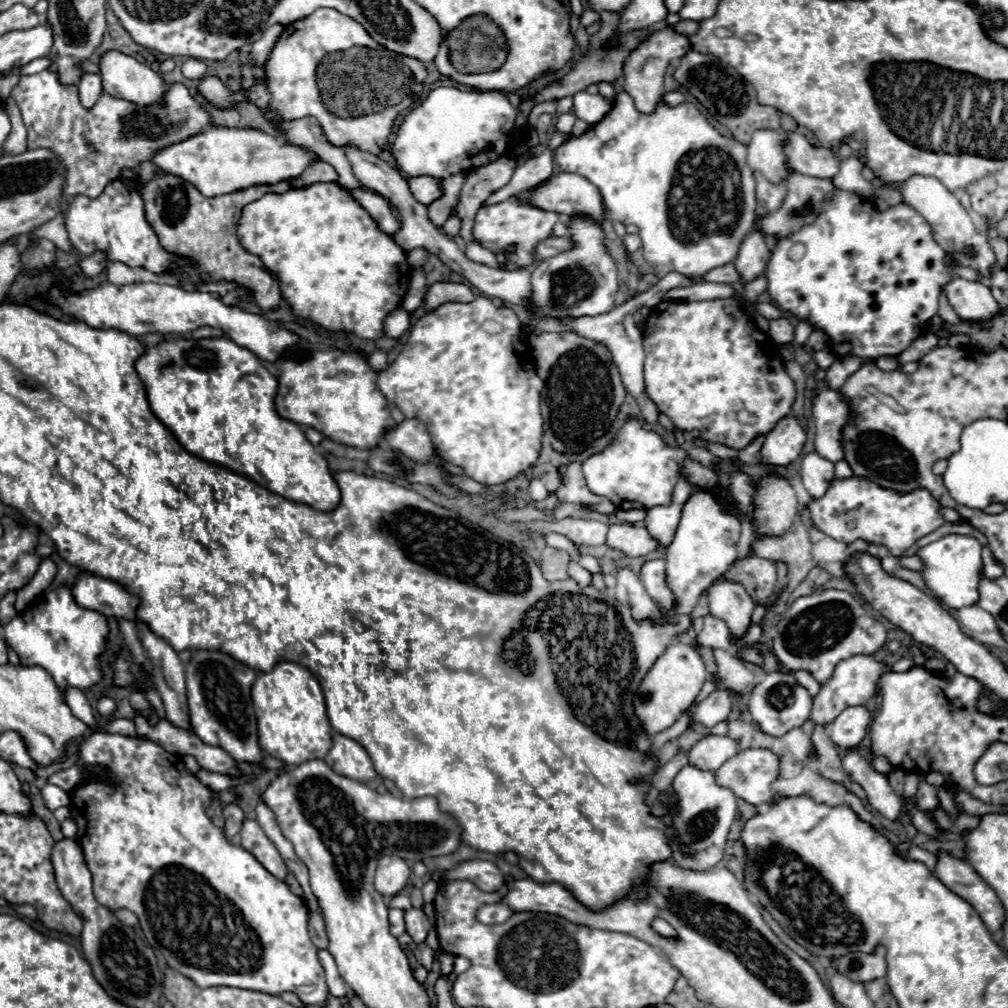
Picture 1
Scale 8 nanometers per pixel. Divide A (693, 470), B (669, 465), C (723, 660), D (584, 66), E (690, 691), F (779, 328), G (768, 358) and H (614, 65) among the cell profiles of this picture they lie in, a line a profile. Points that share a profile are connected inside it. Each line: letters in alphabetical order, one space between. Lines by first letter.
A
B
C
D H
E
F
G

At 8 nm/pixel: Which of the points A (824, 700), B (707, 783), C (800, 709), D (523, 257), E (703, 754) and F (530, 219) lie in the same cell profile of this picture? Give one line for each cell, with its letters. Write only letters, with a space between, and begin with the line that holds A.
A
B
C
D F
E

